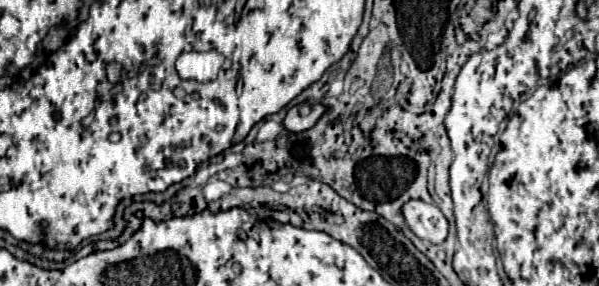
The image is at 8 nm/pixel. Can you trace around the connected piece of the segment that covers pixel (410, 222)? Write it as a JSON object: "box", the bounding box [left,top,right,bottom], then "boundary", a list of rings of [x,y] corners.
{"box":[403,200,449,244],"boundary":[[[409,200],[403,206],[403,216],[411,232],[421,240],[441,244],[447,238],[449,224],[437,206],[421,200]]]}

